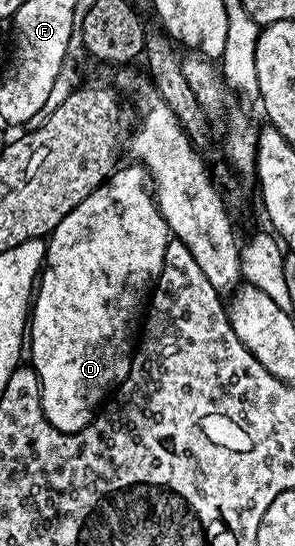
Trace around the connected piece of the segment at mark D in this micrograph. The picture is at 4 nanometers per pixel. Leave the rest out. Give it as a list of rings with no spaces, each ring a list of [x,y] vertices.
[[[131,165],[113,170],[104,185],[54,228],[30,307],[30,365],[40,381],[42,412],[54,428],[67,434],[89,426],[105,399],[126,380],[138,342],[138,323],[164,267],[170,231],[150,193],[149,175],[143,166]]]

